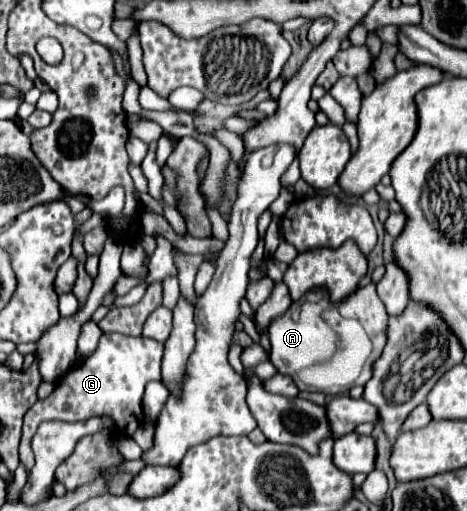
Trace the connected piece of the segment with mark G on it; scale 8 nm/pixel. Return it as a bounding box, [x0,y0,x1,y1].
[20,334,164,472]

